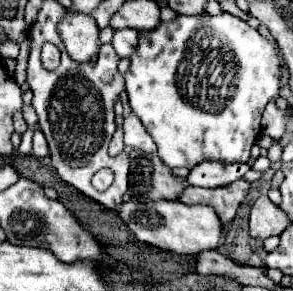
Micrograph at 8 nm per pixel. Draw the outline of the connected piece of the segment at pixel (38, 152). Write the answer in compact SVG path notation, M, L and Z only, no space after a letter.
M36 128L36 132L34 132L32 154L34 154L36 158L44 158L44 156L48 156L48 142L46 142L46 138L44 138L44 134L42 134L40 128Z

